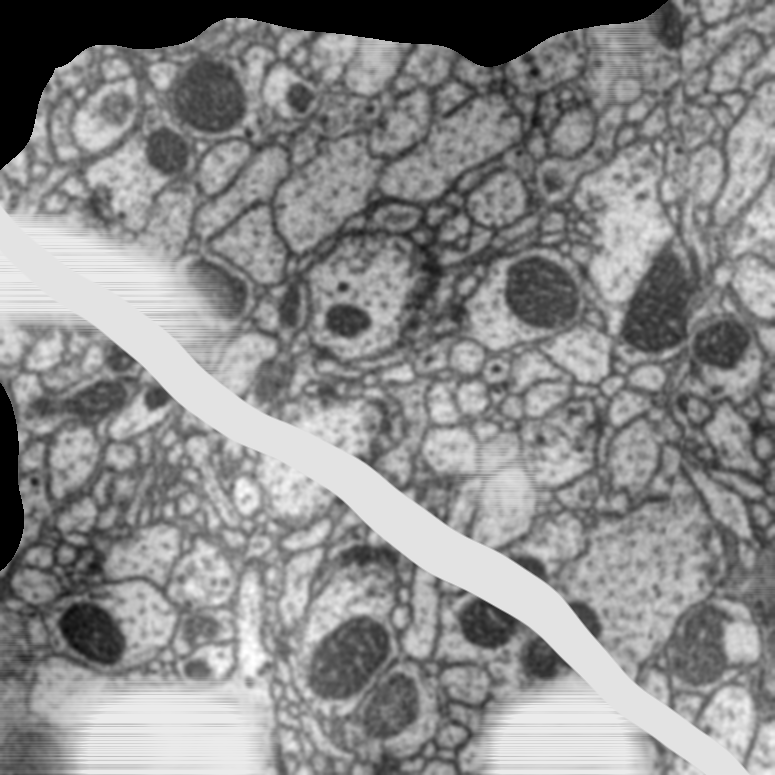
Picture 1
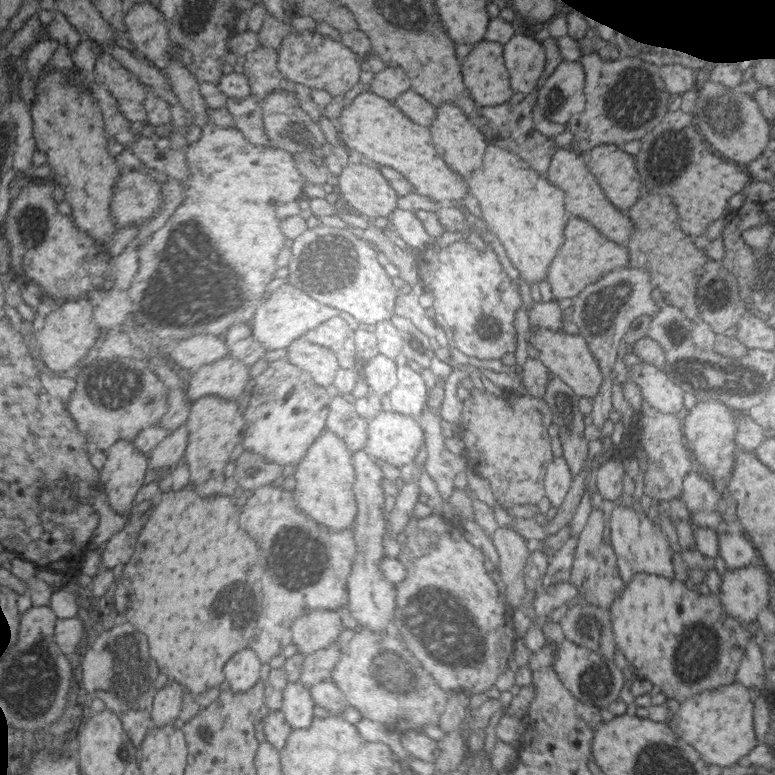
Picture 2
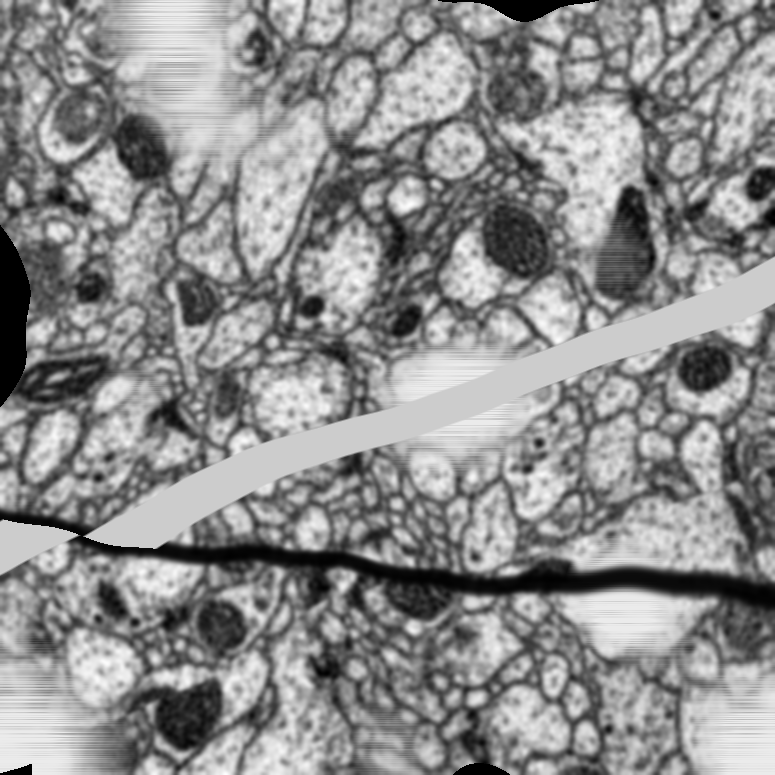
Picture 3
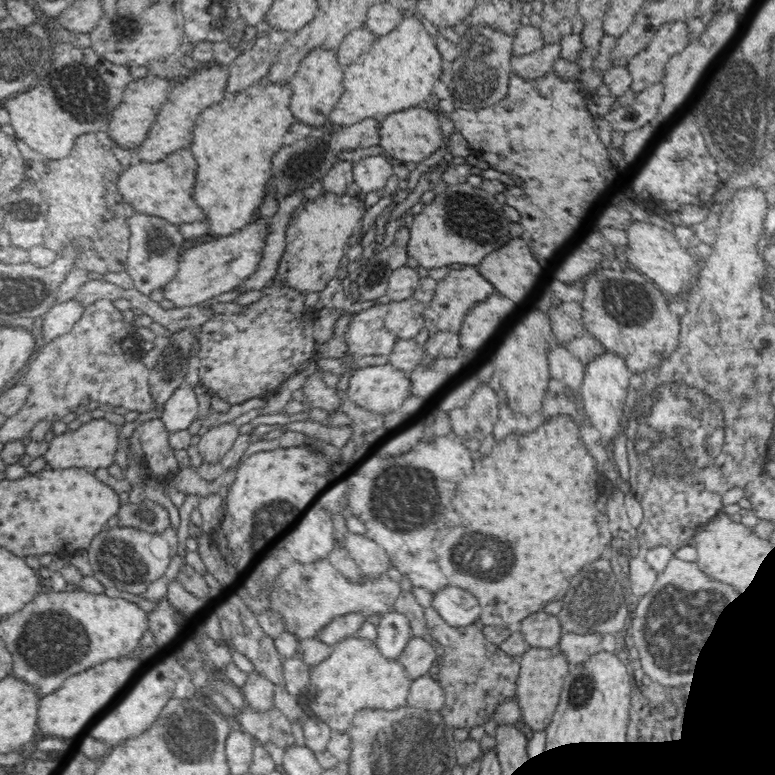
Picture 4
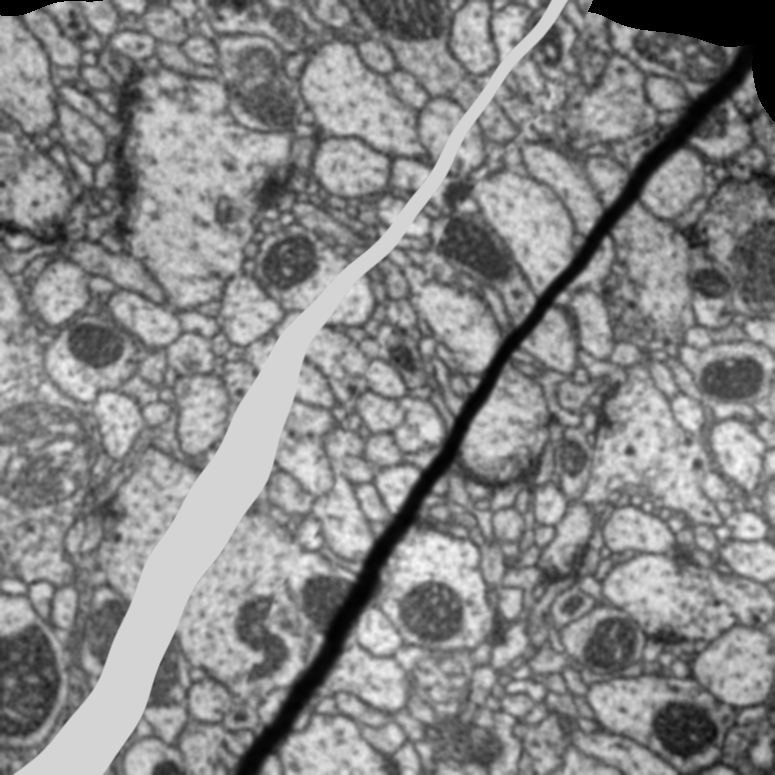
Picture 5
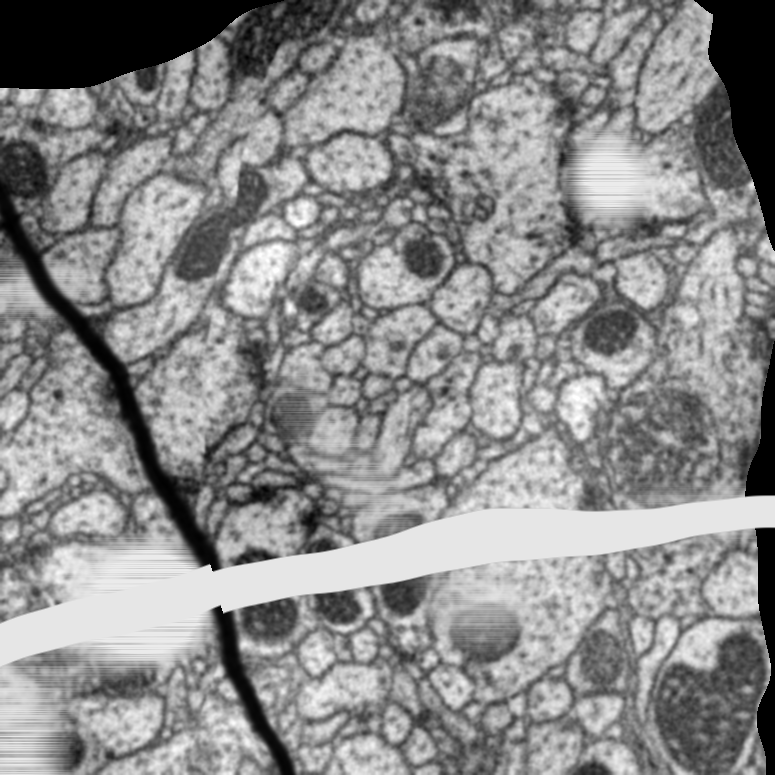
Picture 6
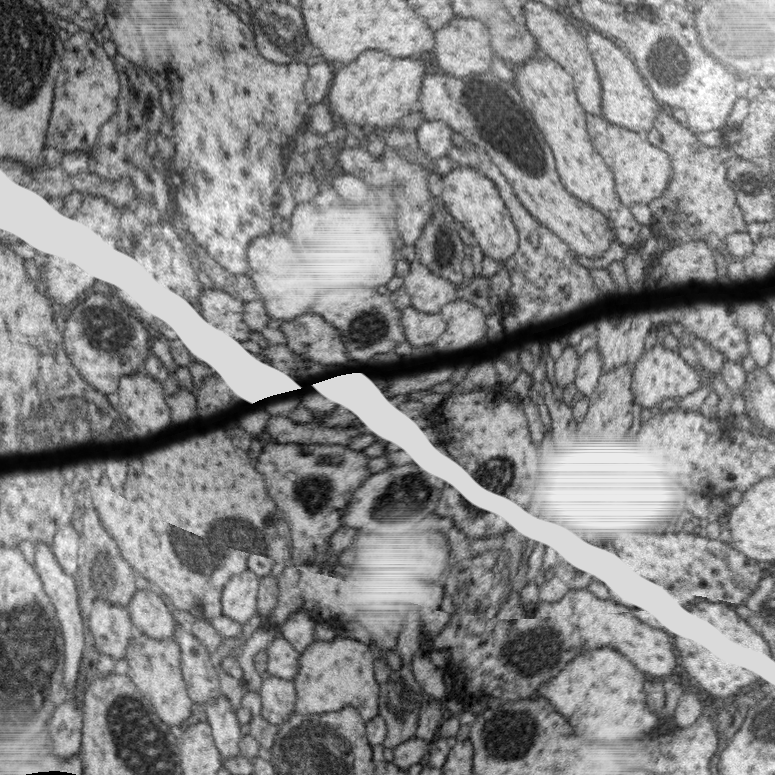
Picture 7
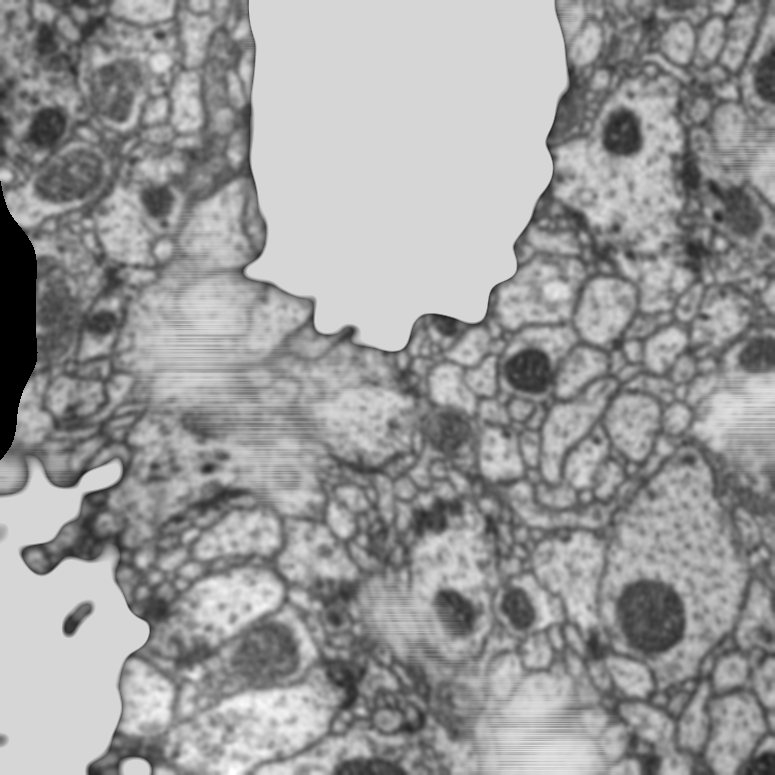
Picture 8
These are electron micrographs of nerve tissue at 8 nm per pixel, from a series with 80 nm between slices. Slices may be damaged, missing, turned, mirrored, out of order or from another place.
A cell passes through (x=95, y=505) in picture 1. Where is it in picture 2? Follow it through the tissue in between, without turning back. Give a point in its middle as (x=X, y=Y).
(x=695, y=494)

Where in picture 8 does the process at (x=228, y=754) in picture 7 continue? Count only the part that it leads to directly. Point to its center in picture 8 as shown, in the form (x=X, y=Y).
(x=675, y=769)

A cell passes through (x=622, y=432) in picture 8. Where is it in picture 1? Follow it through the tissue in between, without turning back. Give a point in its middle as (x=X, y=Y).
(x=633, y=455)

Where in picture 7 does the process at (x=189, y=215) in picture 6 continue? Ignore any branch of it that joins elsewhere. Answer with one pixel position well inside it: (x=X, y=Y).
(x=549, y=95)

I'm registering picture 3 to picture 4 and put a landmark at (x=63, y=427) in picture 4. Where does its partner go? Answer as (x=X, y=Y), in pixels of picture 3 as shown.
(x=118, y=505)

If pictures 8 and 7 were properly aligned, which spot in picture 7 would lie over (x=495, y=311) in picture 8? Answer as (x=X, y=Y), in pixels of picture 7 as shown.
(x=393, y=254)

